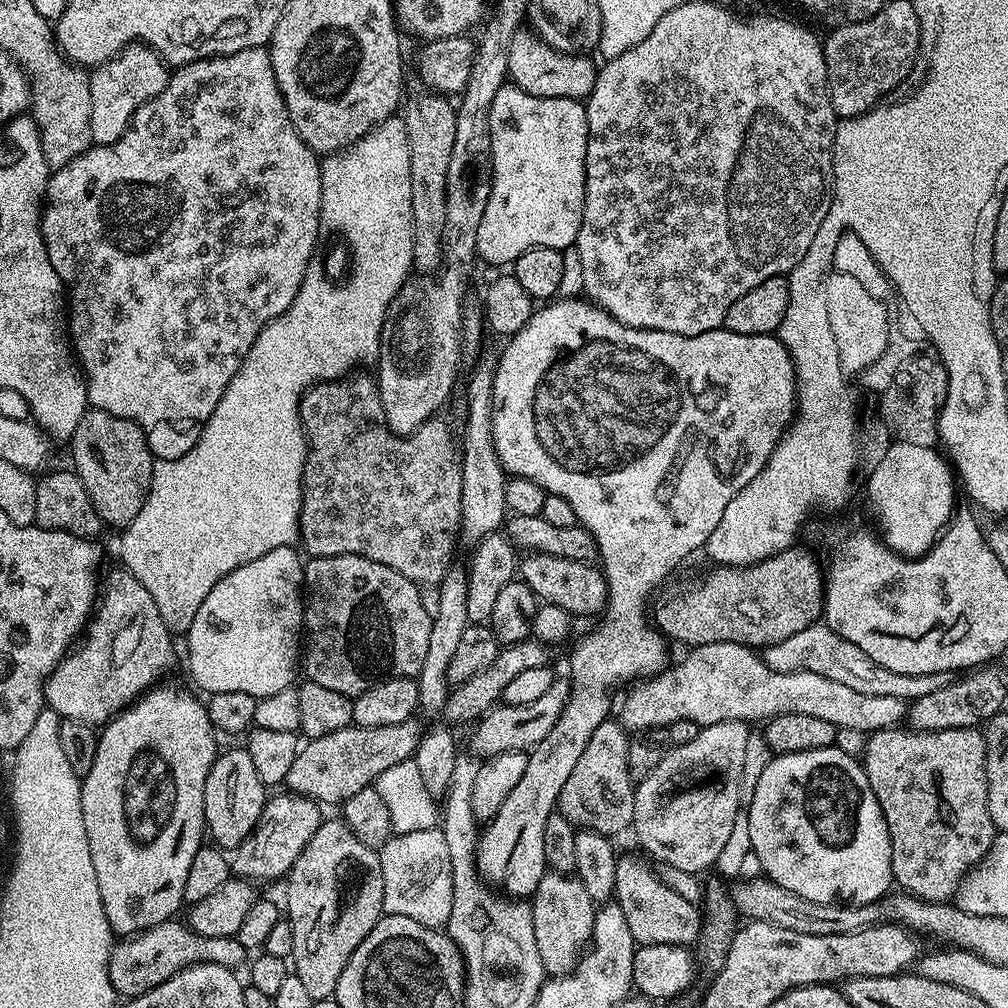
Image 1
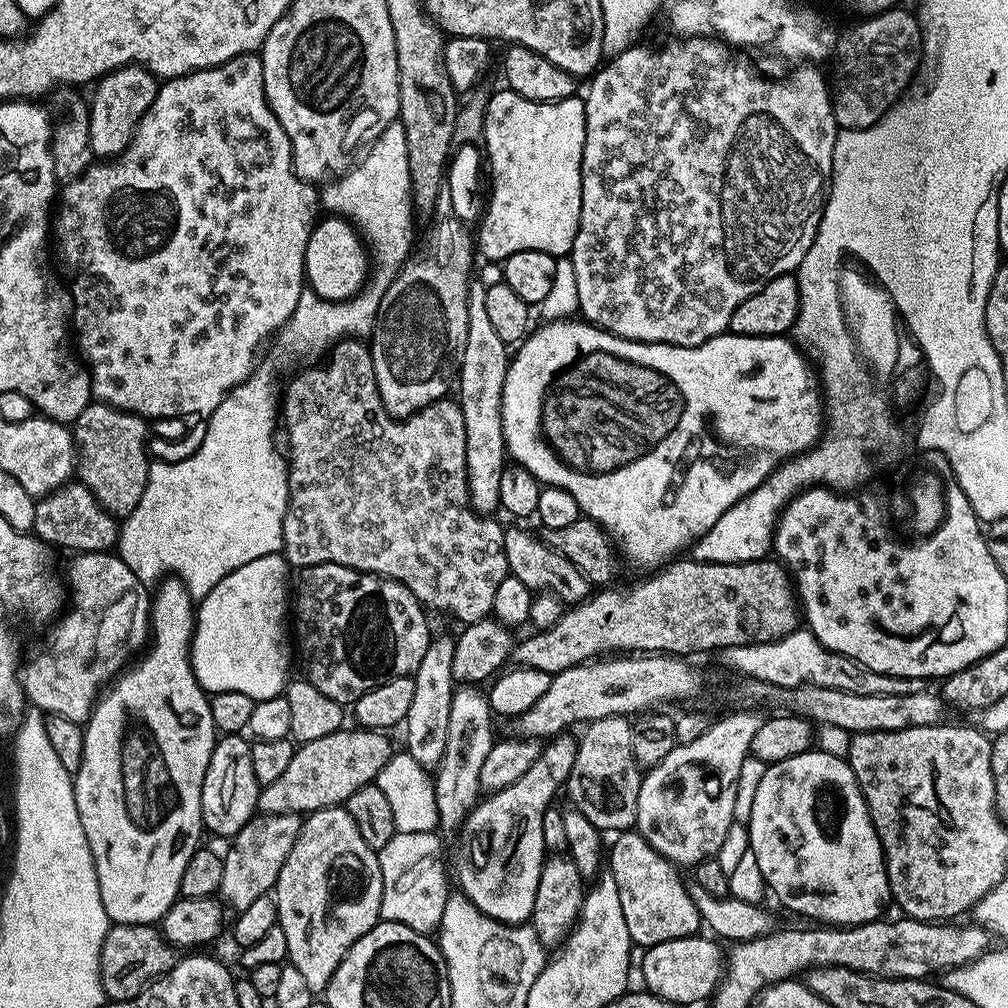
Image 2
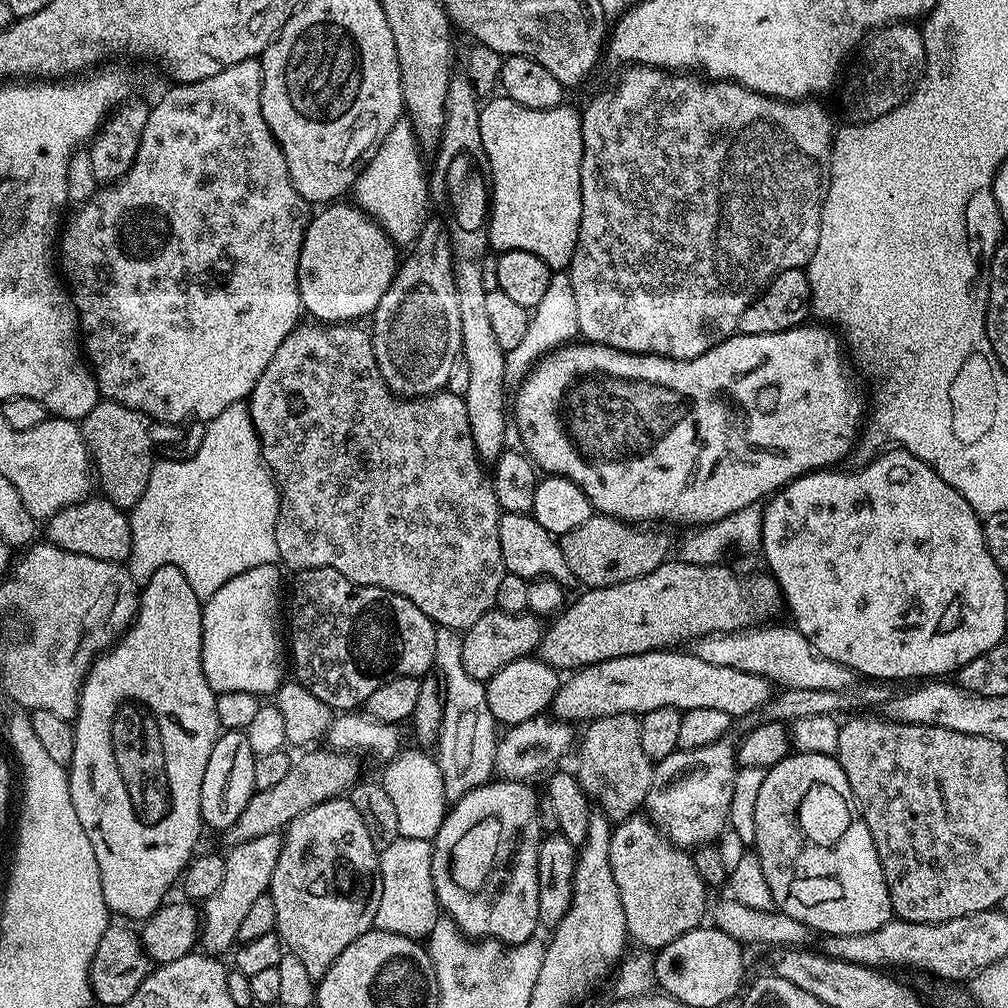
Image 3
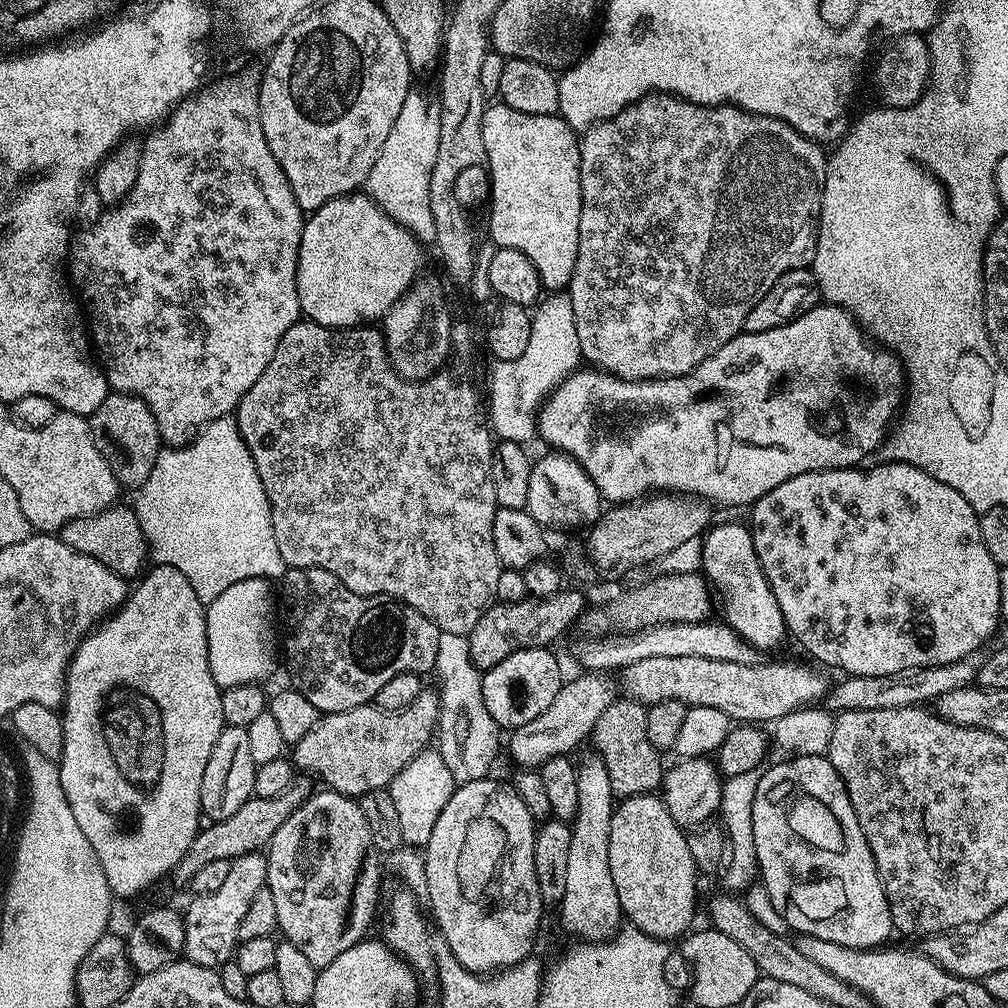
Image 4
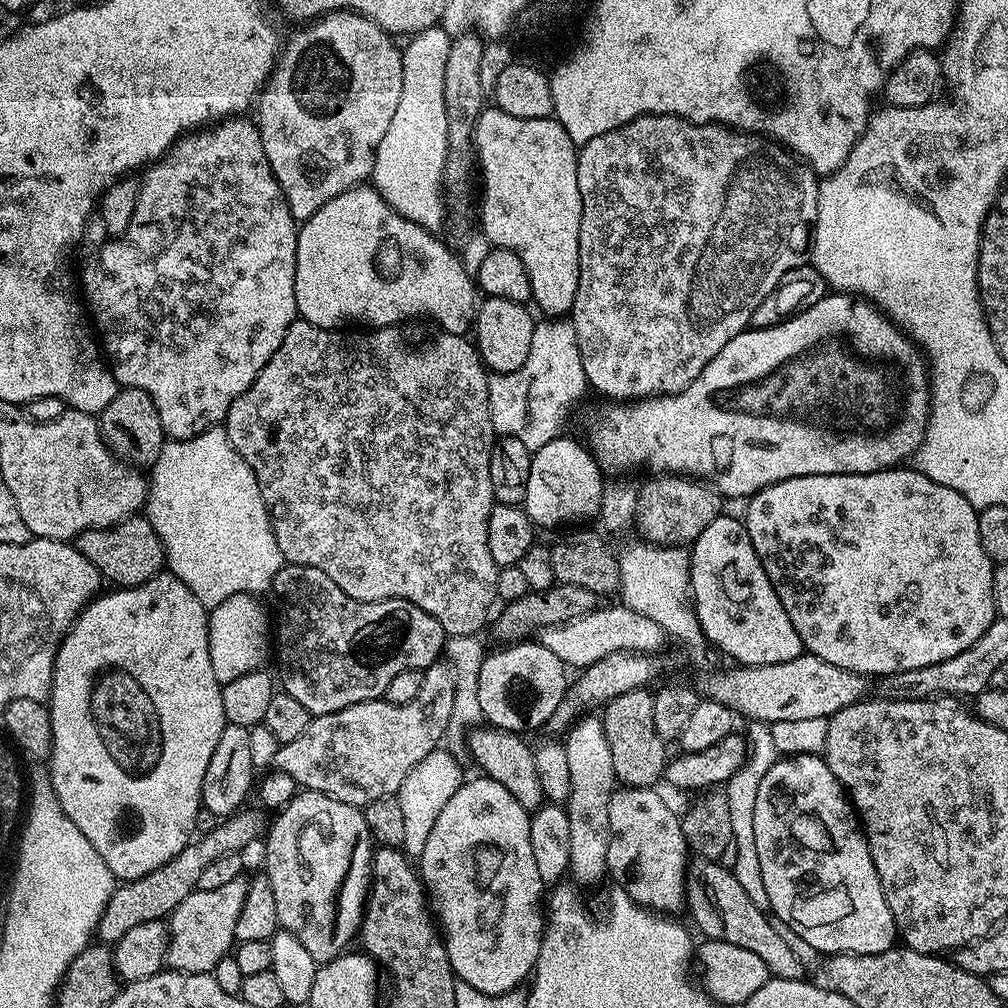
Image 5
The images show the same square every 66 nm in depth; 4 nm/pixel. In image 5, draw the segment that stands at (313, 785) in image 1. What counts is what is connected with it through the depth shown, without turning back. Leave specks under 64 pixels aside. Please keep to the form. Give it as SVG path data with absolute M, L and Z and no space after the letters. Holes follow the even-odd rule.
M241 810L227 818L221 819L217 828L209 830L205 836L197 835L195 839L184 847L170 862L158 866L158 870L150 870L137 880L121 883L112 893L110 902L106 902L102 918L98 922L94 936L105 946L115 946L117 942L134 926L142 926L142 922L154 922L171 917L175 908L186 899L191 892L197 891L196 883L202 875L202 870L210 866L218 858L235 852L243 853L256 839L261 839L266 828L265 813ZM261 831L261 832L260 832ZM200 836L200 837L199 837Z

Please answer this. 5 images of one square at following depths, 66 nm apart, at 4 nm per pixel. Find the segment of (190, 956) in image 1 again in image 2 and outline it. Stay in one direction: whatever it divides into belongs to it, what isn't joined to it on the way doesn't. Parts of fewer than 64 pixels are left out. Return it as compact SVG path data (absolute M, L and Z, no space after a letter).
M112 924L102 942L100 981L109 1001L132 1000L159 976L165 976L178 959L177 949L164 938L159 927L150 924Z

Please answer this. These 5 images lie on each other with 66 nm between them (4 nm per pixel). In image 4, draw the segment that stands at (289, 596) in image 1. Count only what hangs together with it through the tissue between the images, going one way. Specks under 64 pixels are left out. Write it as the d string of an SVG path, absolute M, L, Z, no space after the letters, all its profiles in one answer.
M246 578L242 582L234 582L234 586L222 590L214 602L207 604L204 617L210 674L214 674L214 682L221 690L243 684L260 684L275 670L276 660L278 664L278 616L272 613L272 600L274 604L274 588L269 581L264 578Z

